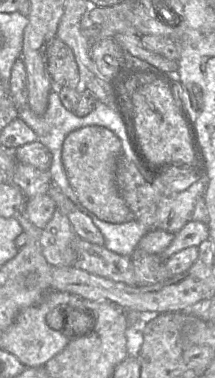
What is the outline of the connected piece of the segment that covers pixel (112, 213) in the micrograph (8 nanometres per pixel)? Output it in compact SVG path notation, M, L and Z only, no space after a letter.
M96 125L72 131L65 138L62 148L62 163L80 203L100 220L116 224L135 219L116 185L116 164L122 154L122 142L116 134Z

